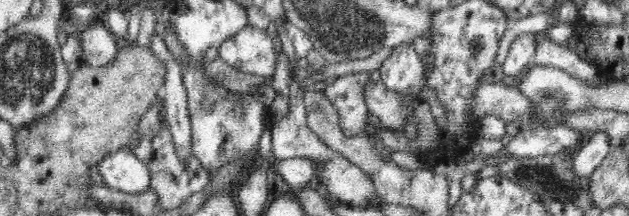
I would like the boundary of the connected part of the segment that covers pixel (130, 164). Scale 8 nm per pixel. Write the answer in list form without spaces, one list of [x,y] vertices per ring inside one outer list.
[[[126,148],[108,153],[98,163],[97,169],[110,189],[132,195],[151,189],[150,170],[131,151],[126,151]]]

